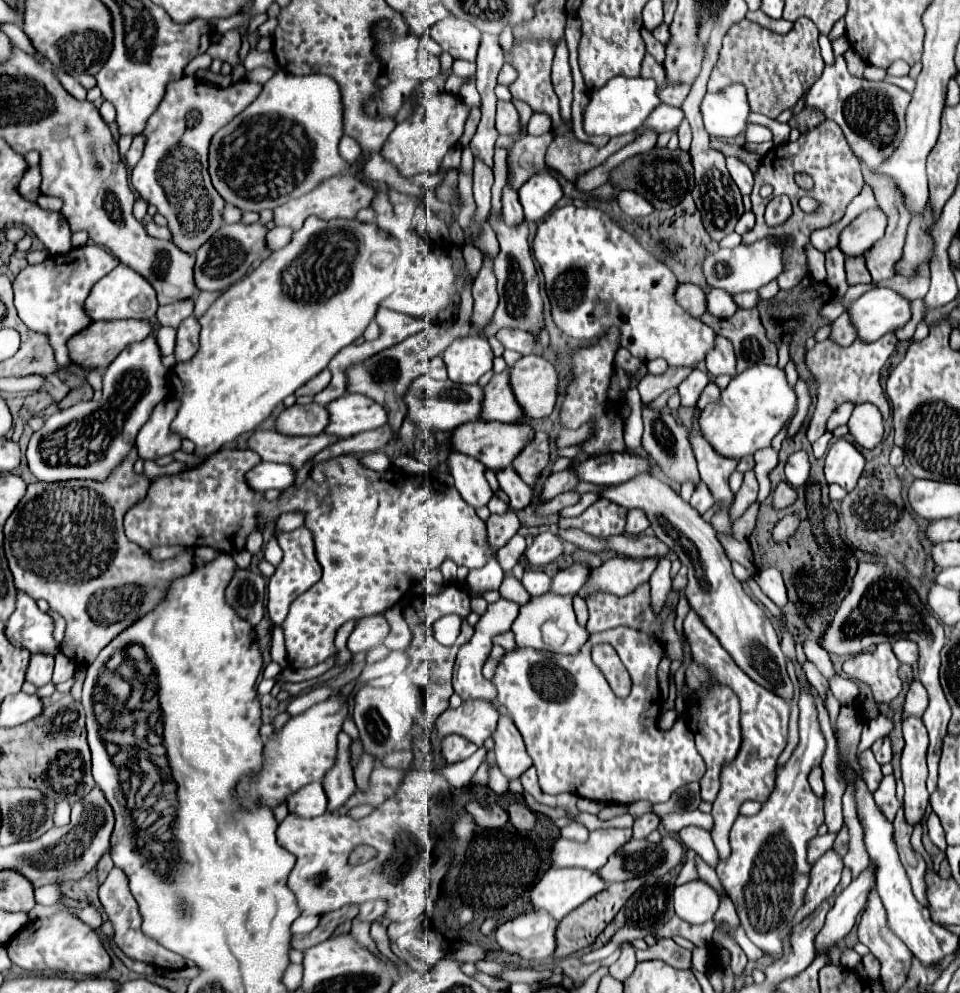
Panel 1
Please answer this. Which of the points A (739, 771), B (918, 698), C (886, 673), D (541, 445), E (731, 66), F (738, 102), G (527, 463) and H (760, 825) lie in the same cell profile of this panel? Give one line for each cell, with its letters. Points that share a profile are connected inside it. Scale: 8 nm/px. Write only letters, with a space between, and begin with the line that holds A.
A
B
C
D G
E
F
H

